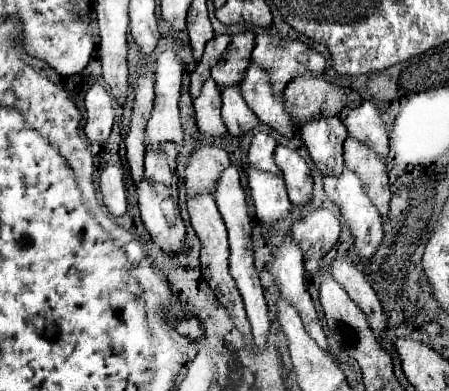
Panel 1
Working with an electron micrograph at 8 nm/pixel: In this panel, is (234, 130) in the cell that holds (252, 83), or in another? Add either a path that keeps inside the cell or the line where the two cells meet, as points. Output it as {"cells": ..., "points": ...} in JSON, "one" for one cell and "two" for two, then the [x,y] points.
{"cells":"two","points":[[239,85],[243,100],[245,100],[247,106],[251,108],[260,122]]}

